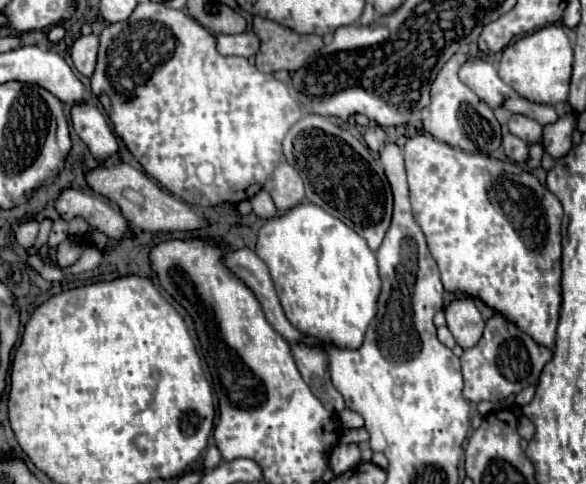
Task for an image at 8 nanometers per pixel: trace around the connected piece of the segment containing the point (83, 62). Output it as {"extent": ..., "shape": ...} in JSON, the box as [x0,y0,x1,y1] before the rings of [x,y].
{"extent":[71,34,99,76],"shape":[[[95,34],[89,36],[79,36],[73,46],[71,46],[71,60],[75,68],[83,76],[91,76],[97,60],[97,48],[99,48],[99,38]]]}

